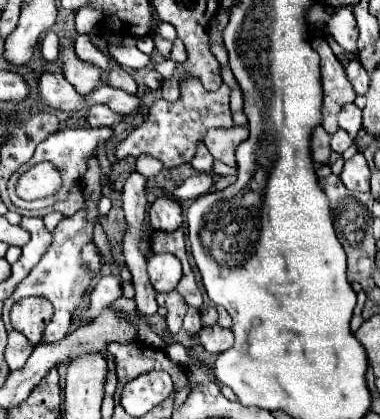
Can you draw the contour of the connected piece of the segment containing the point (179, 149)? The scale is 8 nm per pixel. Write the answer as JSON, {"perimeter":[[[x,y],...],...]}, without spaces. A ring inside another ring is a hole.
{"perimeter":[[[184,75],[182,77],[182,97],[176,103],[170,101],[156,101],[150,107],[150,113],[146,121],[136,127],[116,149],[118,159],[124,157],[140,157],[140,155],[150,155],[166,169],[190,163],[196,151],[196,143],[204,139],[204,133],[208,127],[232,127],[232,111],[230,111],[230,89],[228,85],[222,85],[218,91],[210,93],[206,91],[196,77]]]}

